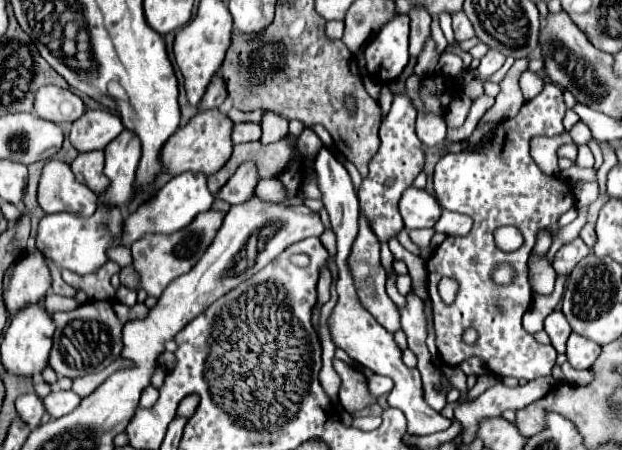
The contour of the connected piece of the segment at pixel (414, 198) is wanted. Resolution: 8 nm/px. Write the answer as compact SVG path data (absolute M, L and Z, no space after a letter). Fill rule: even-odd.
M410 187L404 191L400 199L400 215L408 231L434 227L434 223L440 217L440 211L442 211L440 203L432 195L428 195L424 189Z

